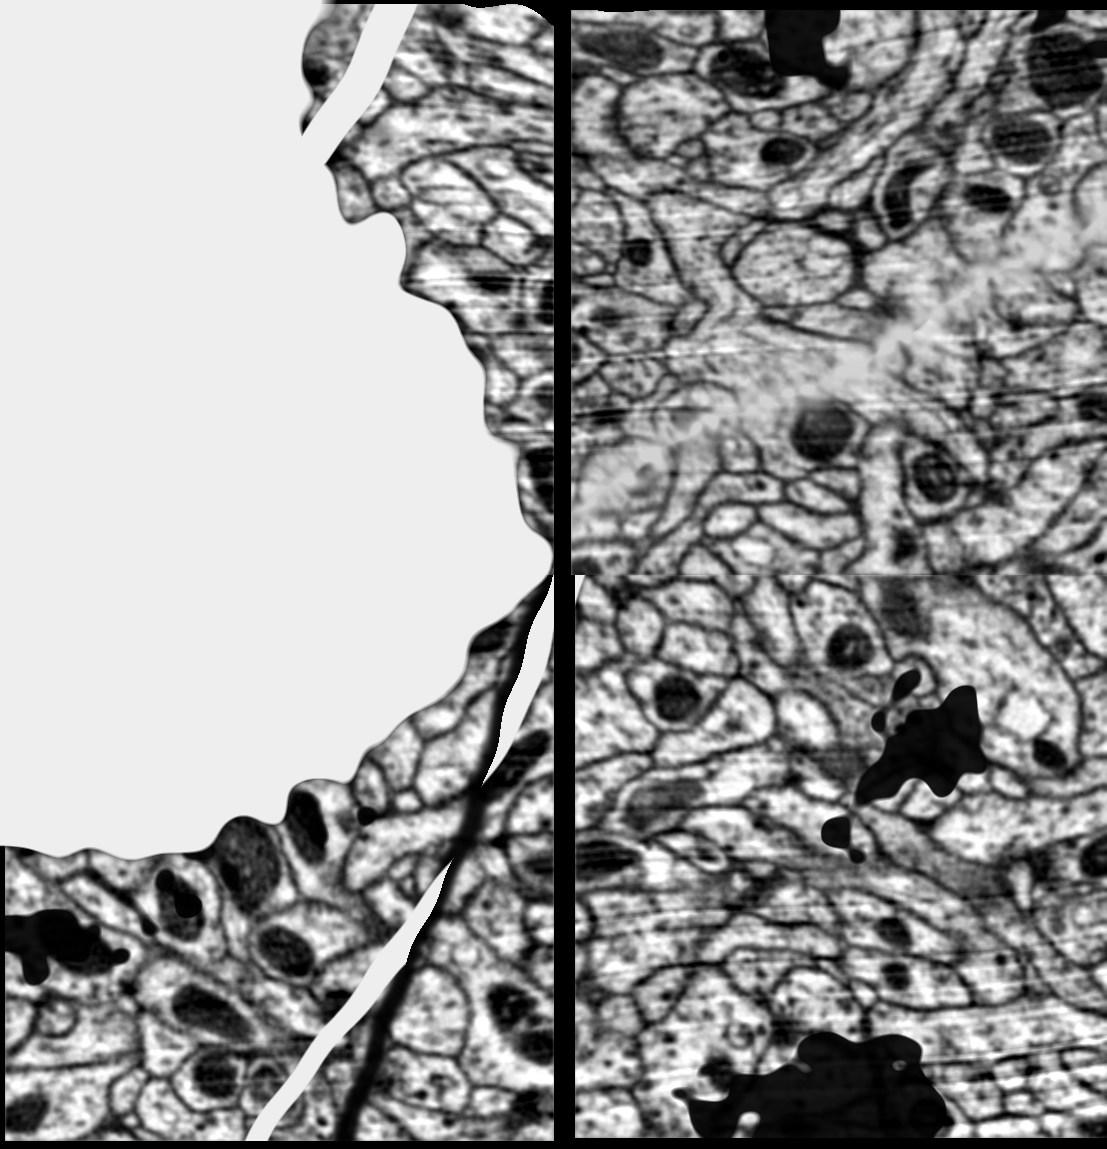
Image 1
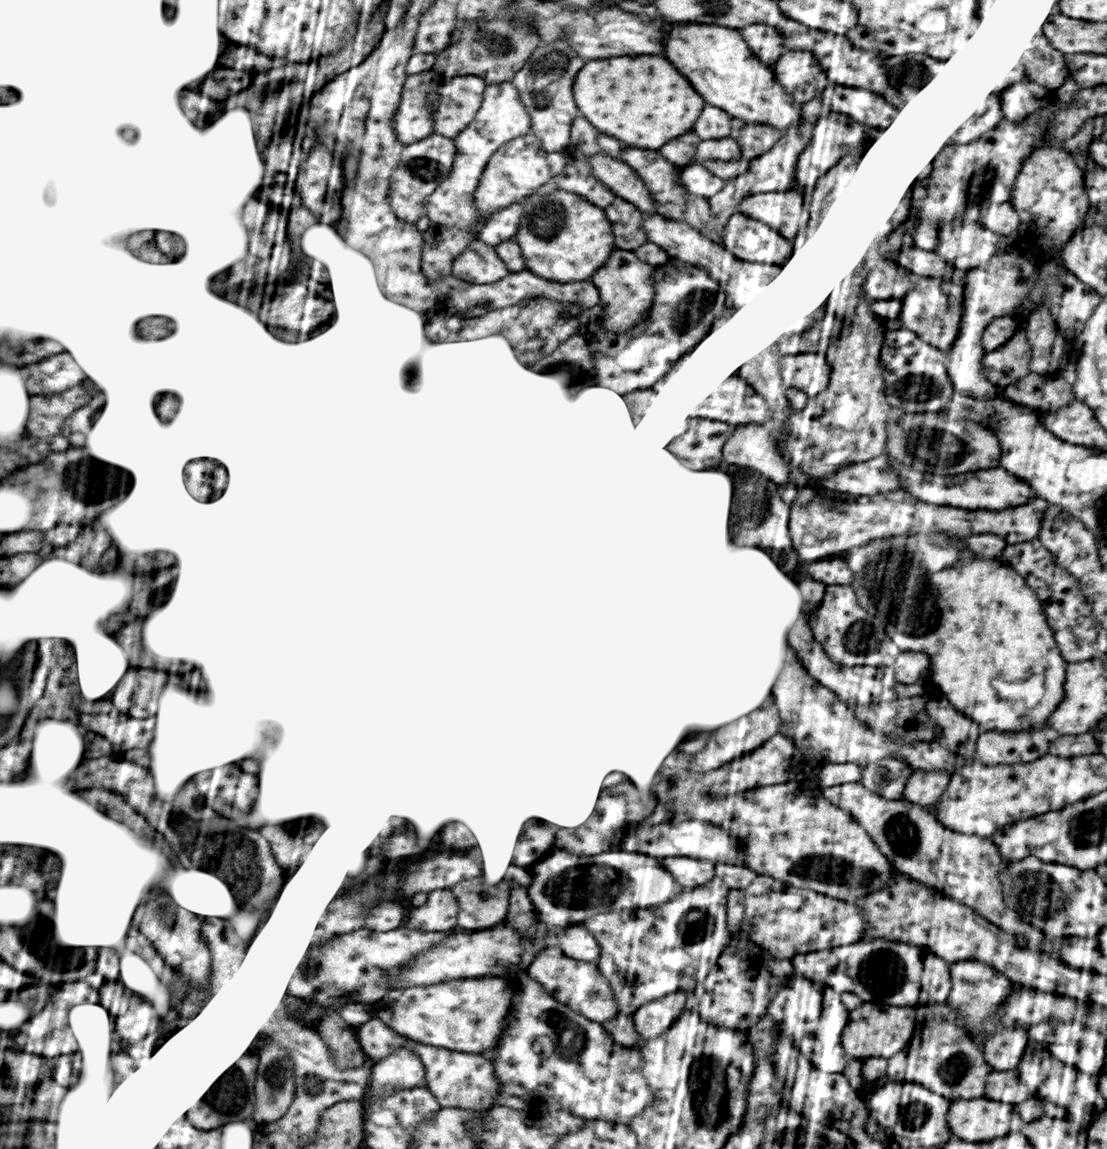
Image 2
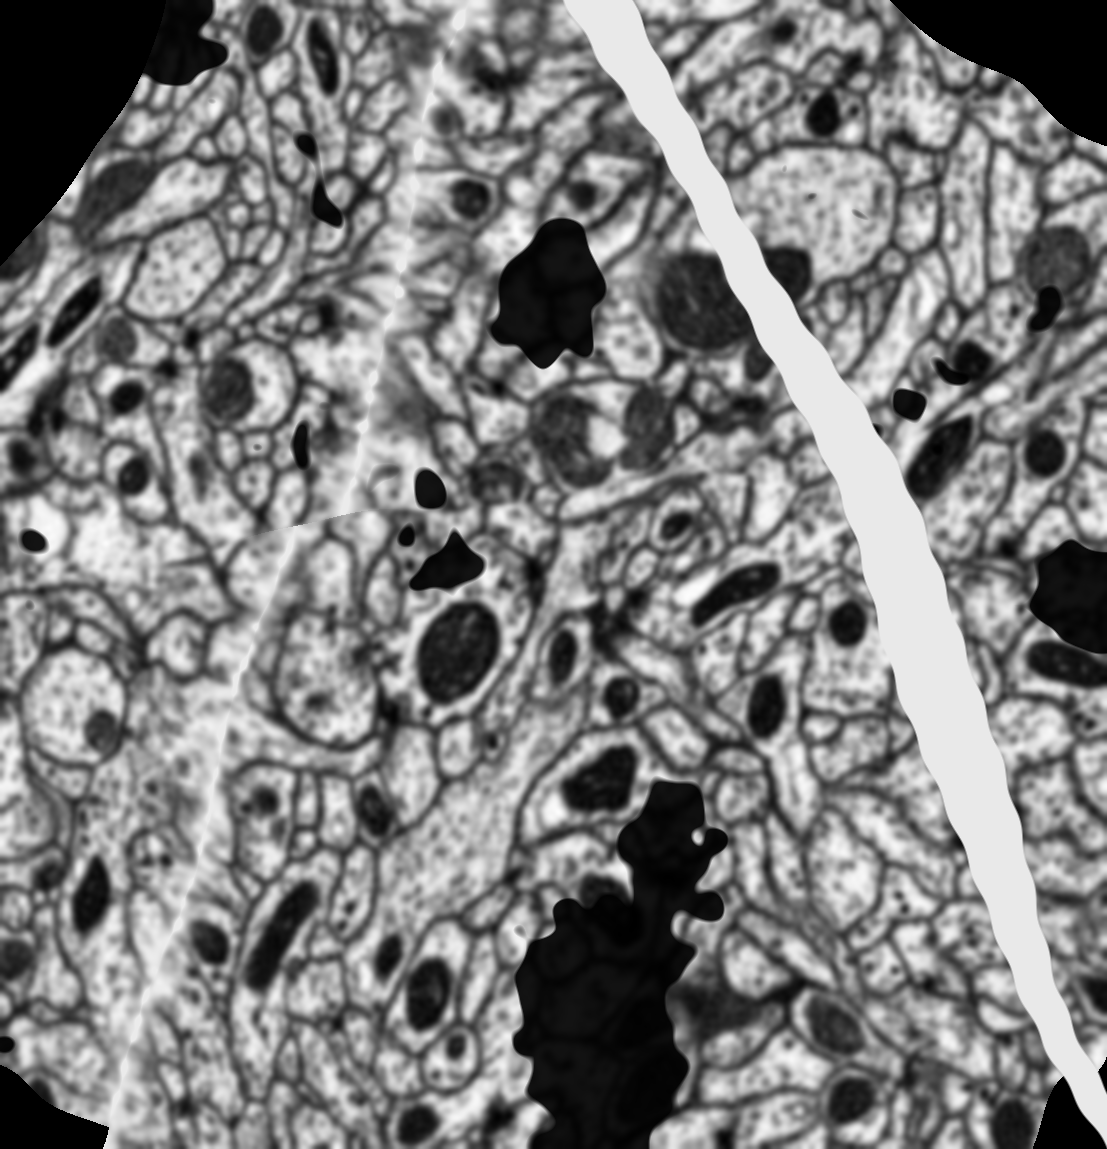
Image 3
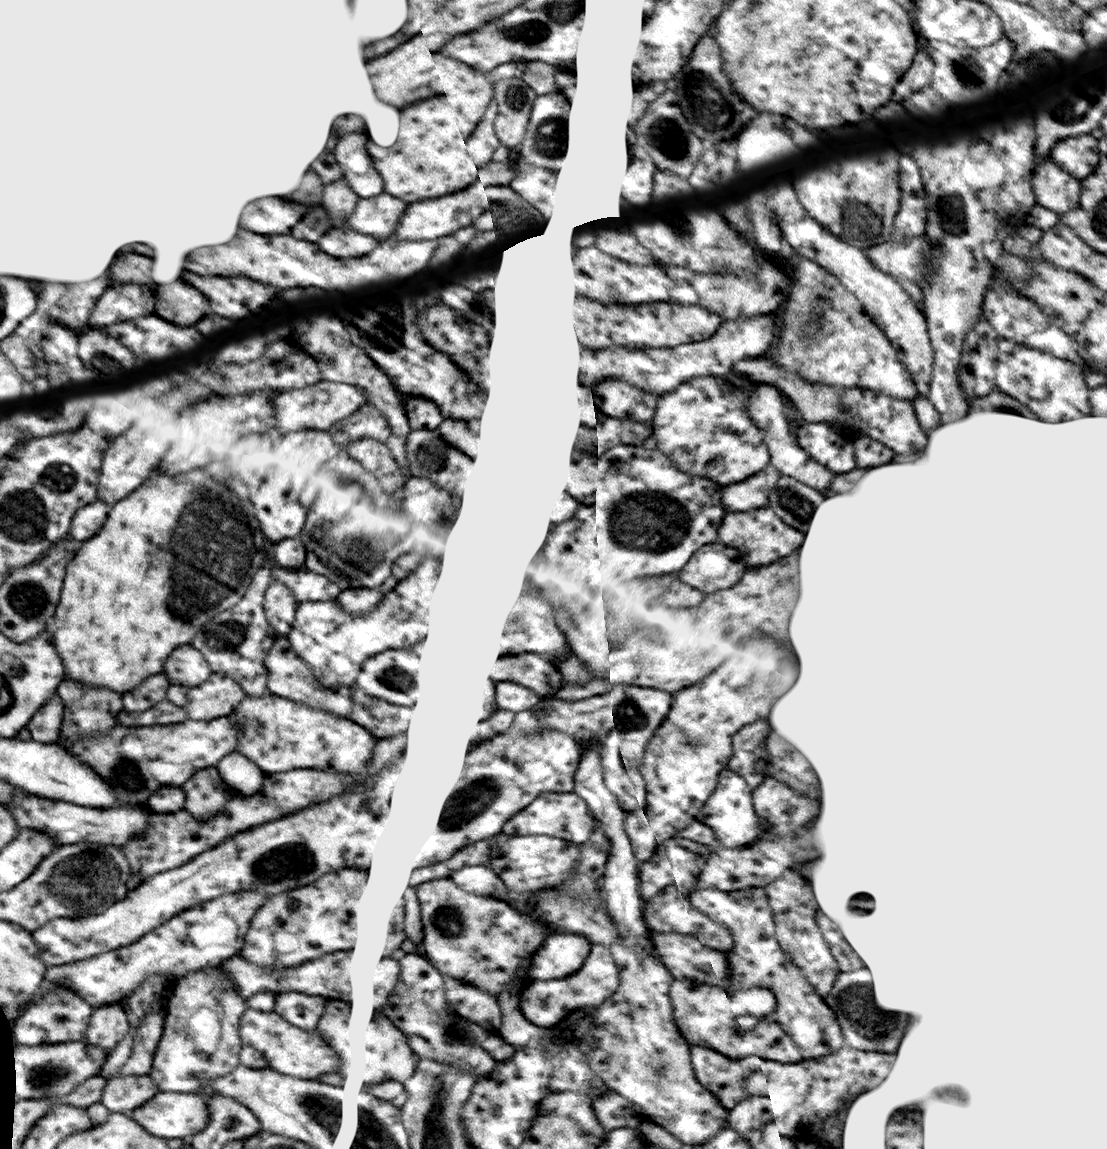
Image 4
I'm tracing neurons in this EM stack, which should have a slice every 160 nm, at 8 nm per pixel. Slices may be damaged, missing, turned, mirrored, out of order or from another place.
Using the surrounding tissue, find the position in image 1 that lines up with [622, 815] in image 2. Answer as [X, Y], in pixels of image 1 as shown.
[613, 786]

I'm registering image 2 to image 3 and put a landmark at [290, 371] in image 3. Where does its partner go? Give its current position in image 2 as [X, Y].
[598, 259]

